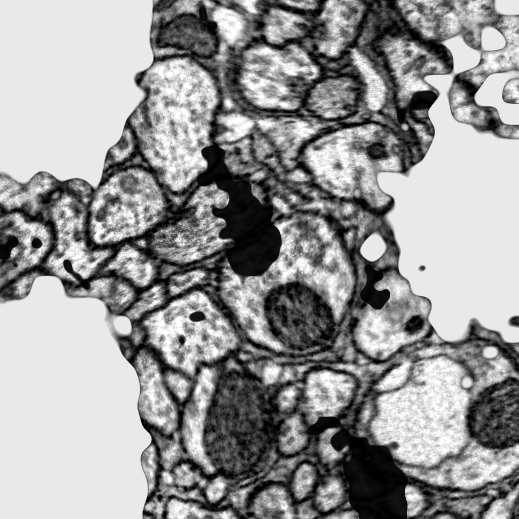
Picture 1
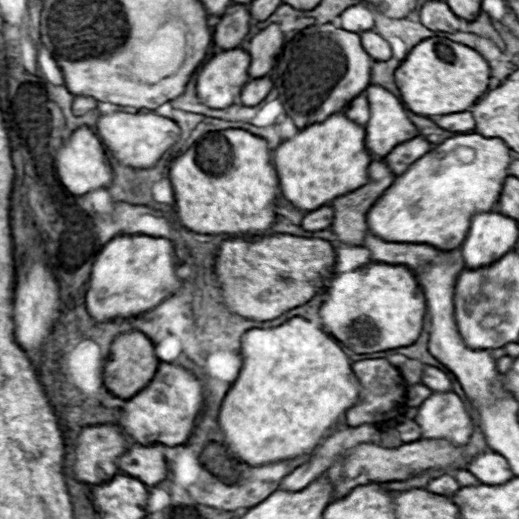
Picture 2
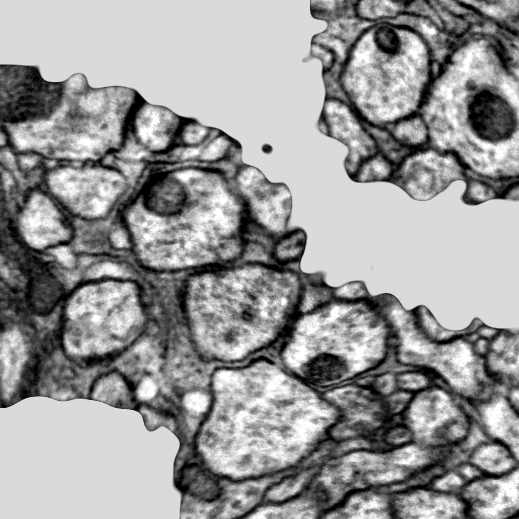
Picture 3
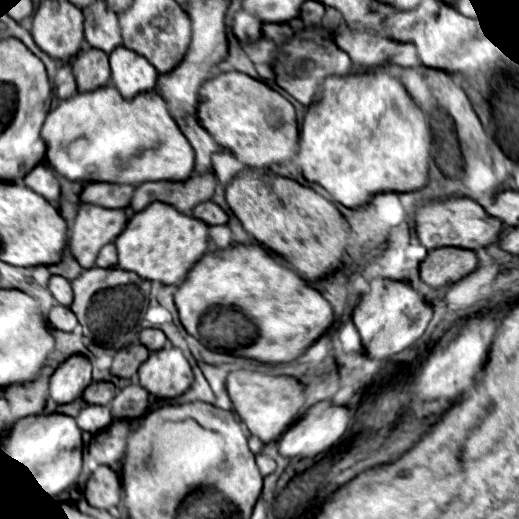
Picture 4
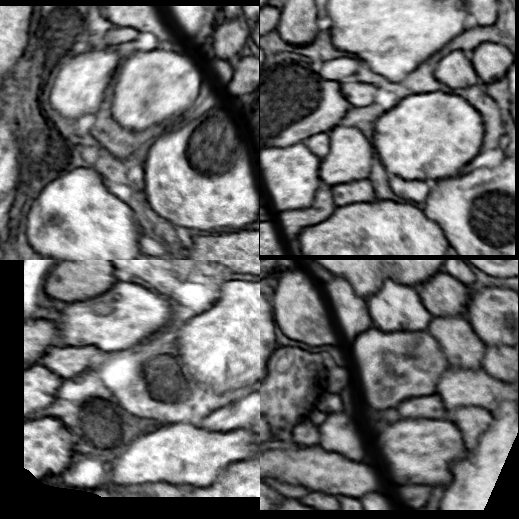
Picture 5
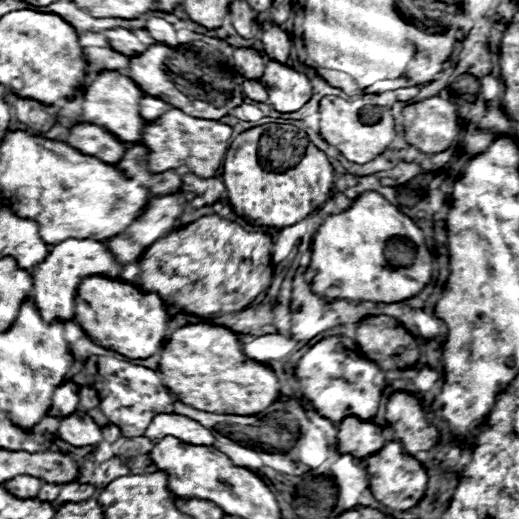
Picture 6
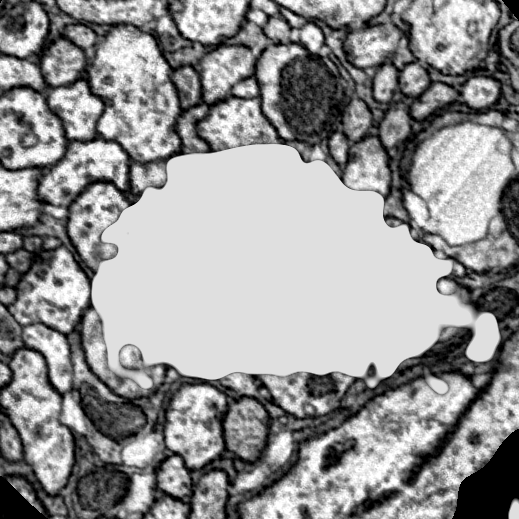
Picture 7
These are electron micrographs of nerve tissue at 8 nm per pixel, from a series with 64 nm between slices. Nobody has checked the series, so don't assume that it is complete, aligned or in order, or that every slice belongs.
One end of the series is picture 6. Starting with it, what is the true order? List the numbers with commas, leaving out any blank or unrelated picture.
6, 7, 1, 5, 4, 2, 3

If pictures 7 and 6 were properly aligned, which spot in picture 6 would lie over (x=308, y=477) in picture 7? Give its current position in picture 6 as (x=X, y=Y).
(x=474, y=328)

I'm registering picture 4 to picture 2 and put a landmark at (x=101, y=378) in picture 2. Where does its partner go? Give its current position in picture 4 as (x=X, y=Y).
(x=470, y=276)

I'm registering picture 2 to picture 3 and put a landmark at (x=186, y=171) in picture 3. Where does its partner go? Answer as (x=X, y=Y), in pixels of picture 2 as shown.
(x=236, y=132)

